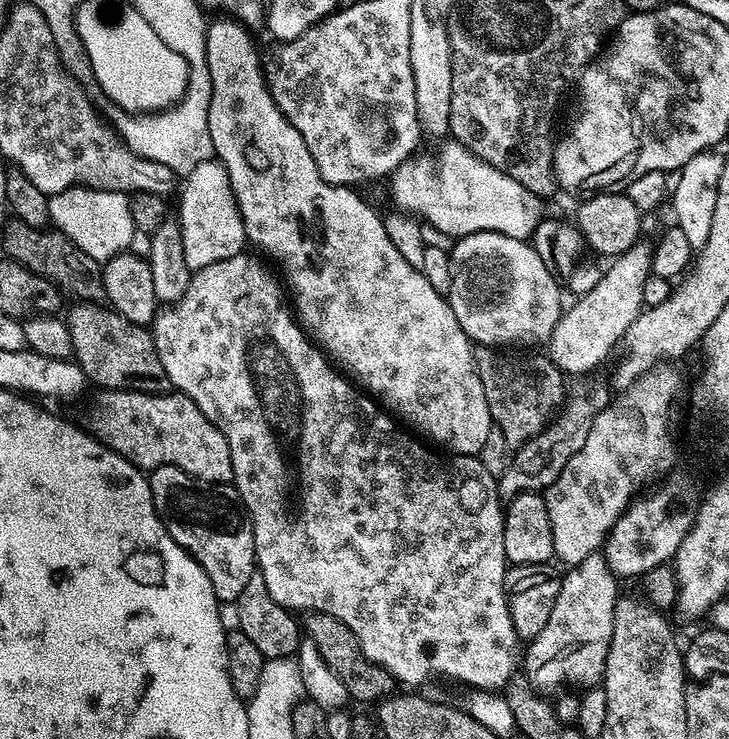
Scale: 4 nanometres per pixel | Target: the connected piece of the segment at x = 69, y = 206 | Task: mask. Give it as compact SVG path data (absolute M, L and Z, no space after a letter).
M83 186L67 188L48 197L48 219L59 231L66 234L66 238L70 238L70 242L74 242L74 246L78 246L78 250L90 254L90 258L101 262L125 251L131 245L128 243L131 242L132 236L137 235L134 222L130 218L128 196L122 192L102 192L98 188L85 188Z

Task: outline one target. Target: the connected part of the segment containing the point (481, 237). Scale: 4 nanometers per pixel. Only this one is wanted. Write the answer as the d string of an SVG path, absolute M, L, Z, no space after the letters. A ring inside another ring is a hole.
M475 232L451 245L452 277L446 294L458 326L476 346L508 350L511 344L543 345L560 320L562 284L528 240Z

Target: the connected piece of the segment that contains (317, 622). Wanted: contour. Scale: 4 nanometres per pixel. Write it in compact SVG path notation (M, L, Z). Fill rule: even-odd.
M313 612L305 620L308 621L303 621L302 628L307 639L312 640L314 646L318 646L318 654L322 654L326 666L330 666L330 670L334 670L334 674L342 678L342 686L346 686L353 701L361 700L364 704L375 705L377 702L387 700L397 691L398 681L385 668L365 658L360 650L358 638L354 638L346 622L338 622L338 618L325 612Z

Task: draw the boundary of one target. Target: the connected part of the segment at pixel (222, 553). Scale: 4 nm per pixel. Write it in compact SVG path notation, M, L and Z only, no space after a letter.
M174 466L153 468L147 473L152 491L152 504L164 528L206 570L216 599L234 602L242 594L246 582L257 571L256 547L252 533L252 517L232 484L207 484Z

